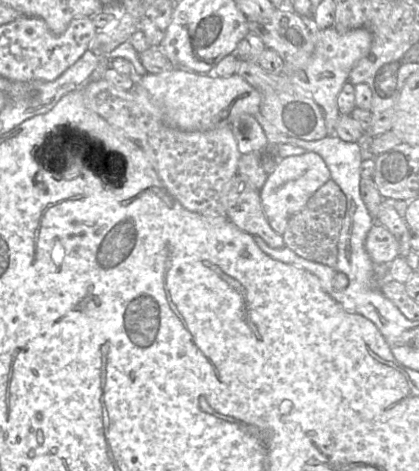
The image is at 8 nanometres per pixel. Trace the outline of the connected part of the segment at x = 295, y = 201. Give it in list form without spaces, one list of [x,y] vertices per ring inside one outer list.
[[[306,151],[302,155],[277,159],[273,172],[259,190],[263,211],[272,229],[282,235],[289,219],[300,212],[311,196],[330,179],[331,175],[326,163],[314,152]]]

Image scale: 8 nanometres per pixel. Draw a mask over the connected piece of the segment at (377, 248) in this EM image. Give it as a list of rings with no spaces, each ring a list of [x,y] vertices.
[[[375,222],[365,240],[365,250],[374,264],[389,264],[400,256],[400,247],[394,235]]]

